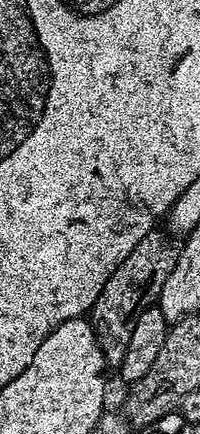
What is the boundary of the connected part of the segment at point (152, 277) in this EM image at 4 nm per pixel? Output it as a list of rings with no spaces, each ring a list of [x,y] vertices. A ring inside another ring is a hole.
[[[148,233],[135,251],[131,251],[131,255],[115,267],[115,275],[107,279],[103,291],[99,291],[99,299],[95,299],[93,304],[91,324],[106,366],[119,367],[123,363],[123,355],[127,352],[131,331],[135,331],[135,323],[139,323],[139,315],[158,304],[163,283],[167,283],[167,275],[171,275],[177,262],[178,250],[172,249],[159,233]]]

